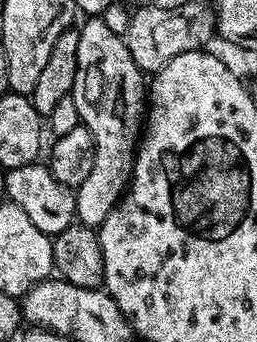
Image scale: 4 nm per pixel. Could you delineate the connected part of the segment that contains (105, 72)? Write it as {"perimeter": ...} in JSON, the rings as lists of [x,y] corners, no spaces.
{"perimeter":[[[89,16],[84,21],[85,23],[80,23],[79,26],[79,52],[71,96],[81,117],[80,125],[89,129],[95,140],[95,160],[91,172],[87,172],[87,180],[83,180],[83,184],[75,190],[76,221],[80,225],[97,228],[103,220],[107,220],[107,216],[129,189],[133,176],[133,161],[137,159],[137,147],[143,134],[143,119],[147,114],[147,78],[135,64],[135,60],[131,60],[131,52],[122,35],[111,32],[111,28],[107,28],[107,24],[99,16]]]}

